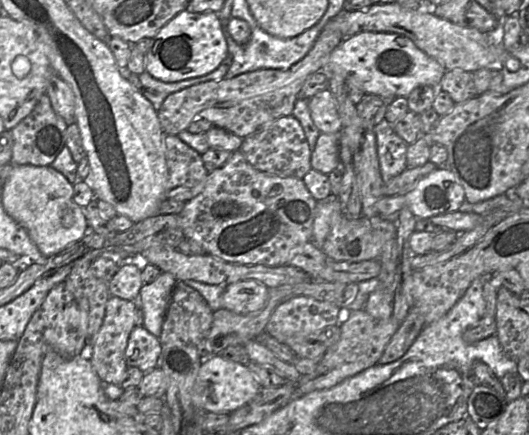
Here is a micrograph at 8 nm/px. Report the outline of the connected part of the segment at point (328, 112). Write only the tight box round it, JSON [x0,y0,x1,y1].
[308,89,343,135]

